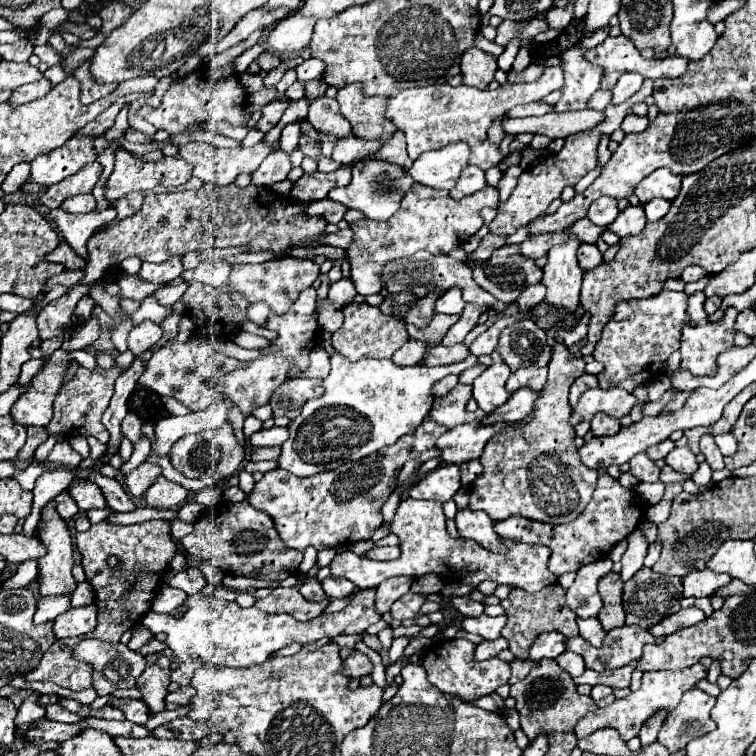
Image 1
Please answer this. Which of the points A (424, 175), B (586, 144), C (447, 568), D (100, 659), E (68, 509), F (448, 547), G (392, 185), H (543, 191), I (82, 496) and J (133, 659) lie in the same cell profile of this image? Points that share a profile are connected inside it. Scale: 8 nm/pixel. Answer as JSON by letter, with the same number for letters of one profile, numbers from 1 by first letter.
{"A":1,"B":2,"C":3,"D":4,"E":5,"F":3,"G":6,"H":2,"I":7,"J":4}

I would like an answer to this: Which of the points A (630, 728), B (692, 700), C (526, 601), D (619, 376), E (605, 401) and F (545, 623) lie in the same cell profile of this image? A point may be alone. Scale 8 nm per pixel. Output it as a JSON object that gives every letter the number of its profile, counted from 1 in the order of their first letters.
{"A":1,"B":2,"C":3,"D":4,"E":5,"F":3}

